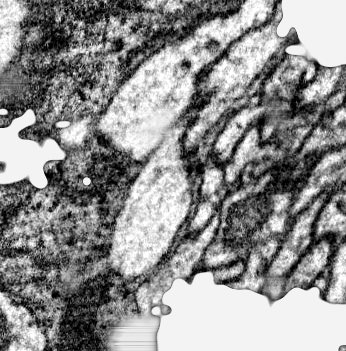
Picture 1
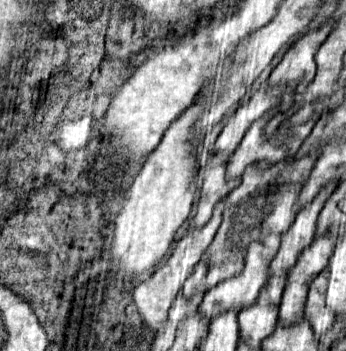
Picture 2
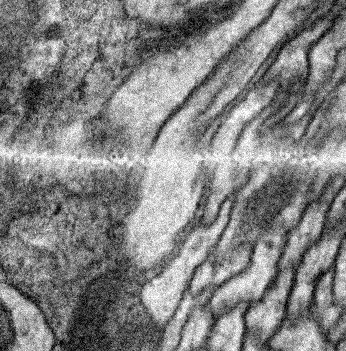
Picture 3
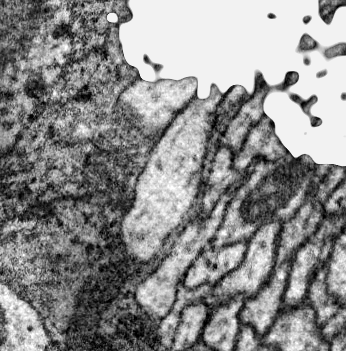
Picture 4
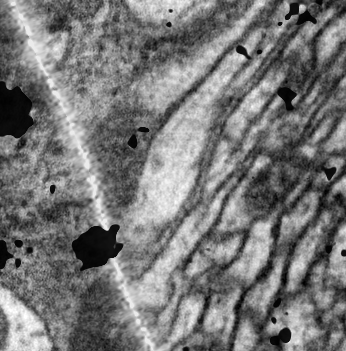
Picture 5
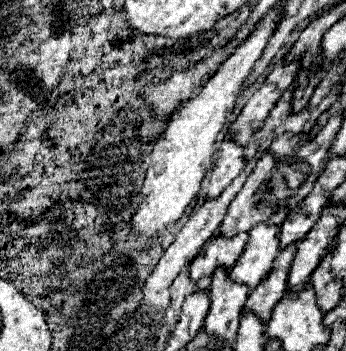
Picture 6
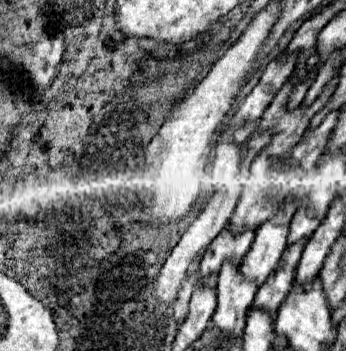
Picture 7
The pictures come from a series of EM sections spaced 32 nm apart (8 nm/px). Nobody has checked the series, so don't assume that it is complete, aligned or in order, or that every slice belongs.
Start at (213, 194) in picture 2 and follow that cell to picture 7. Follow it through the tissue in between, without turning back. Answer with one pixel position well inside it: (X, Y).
(227, 162)

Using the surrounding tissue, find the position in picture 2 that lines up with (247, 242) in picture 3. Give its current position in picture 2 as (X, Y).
(241, 242)

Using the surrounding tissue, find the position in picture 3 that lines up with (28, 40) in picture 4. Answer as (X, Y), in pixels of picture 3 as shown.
(22, 40)

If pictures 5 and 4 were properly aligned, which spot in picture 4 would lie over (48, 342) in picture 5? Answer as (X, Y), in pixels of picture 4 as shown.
(46, 336)

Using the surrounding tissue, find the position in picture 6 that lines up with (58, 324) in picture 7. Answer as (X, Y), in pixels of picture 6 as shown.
(51, 325)

